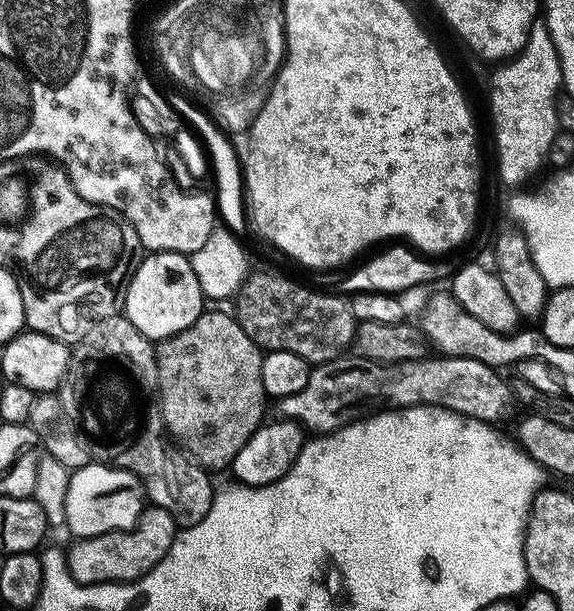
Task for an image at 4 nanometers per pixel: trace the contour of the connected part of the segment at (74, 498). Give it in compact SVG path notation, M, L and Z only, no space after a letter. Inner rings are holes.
M97 460L90 461L88 466L72 471L67 484L65 501L65 526L73 533L74 539L90 538L116 530L132 530L143 509L143 491L141 482L129 470L119 470L112 464L100 466Z

